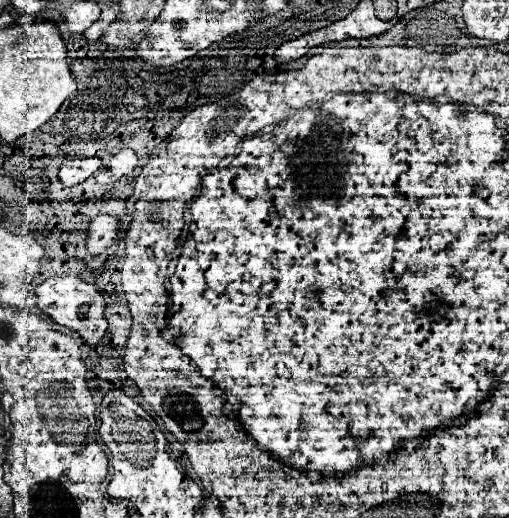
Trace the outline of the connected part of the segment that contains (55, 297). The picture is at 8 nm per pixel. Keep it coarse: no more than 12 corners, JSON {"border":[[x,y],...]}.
{"border":[[75,274],[35,288],[37,308],[91,346],[107,330],[105,300]]}

